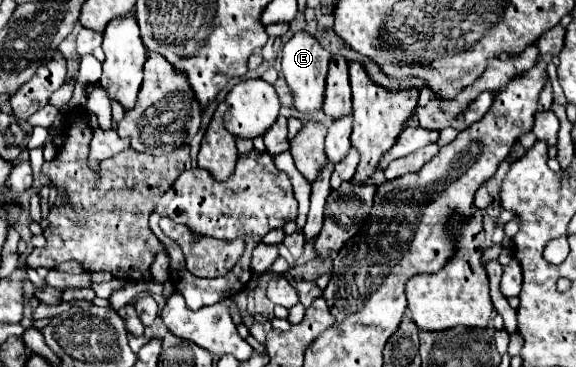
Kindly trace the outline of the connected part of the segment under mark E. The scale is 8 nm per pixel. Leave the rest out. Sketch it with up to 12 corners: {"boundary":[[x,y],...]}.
{"boundary":[[305,29],[283,45],[295,107],[321,109],[329,51]]}

